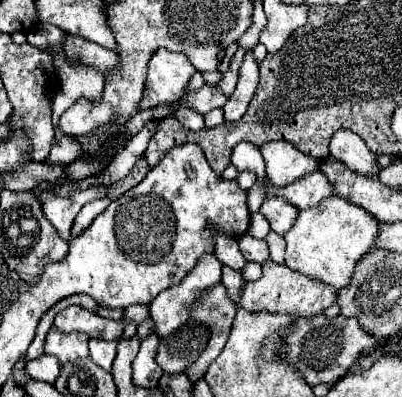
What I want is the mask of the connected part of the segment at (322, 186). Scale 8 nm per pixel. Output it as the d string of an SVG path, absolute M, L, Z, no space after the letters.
M313 171L305 175L301 181L291 183L287 187L281 187L281 189L269 187L267 195L273 195L273 193L281 193L287 201L291 201L299 209L309 209L309 207L315 207L321 199L331 197L335 189L333 189L333 183L329 183L329 179L321 171Z

